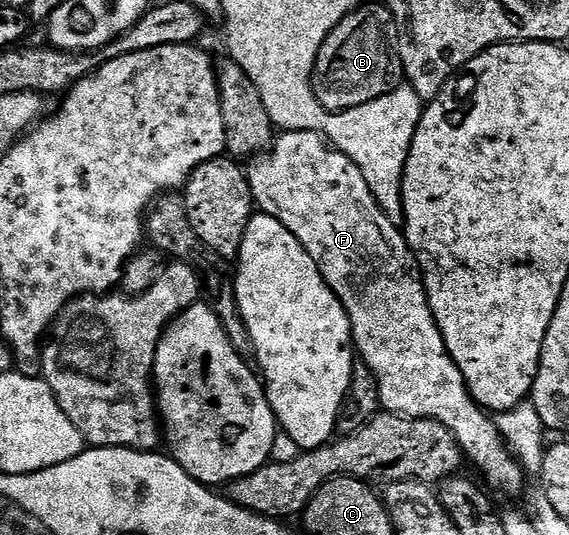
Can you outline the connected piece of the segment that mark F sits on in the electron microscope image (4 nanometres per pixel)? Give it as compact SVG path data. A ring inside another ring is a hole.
M289 130L281 133L273 141L267 152L253 157L247 163L246 173L248 175L248 183L252 189L253 203L263 213L277 218L303 244L306 252L310 252L314 264L318 264L318 268L322 272L322 276L326 280L328 287L336 293L338 300L343 304L344 310L347 312L348 319L350 320L355 353L371 368L378 380L381 407L389 414L403 414L405 418L429 418L435 422L441 422L453 434L456 441L460 443L460 448L464 452L465 459L469 463L472 461L476 464L477 468L484 473L485 480L494 489L505 490L508 494L518 493L524 486L524 478L526 479L525 471L522 469L516 454L508 449L508 444L504 441L504 437L500 435L500 430L496 426L495 421L472 399L472 393L469 392L468 385L464 382L462 372L454 364L452 357L448 355L448 349L442 340L442 332L434 320L432 309L428 303L428 293L424 291L424 279L420 273L420 266L416 262L416 256L412 253L412 249L409 248L408 240L404 237L401 227L389 220L384 209L378 204L378 200L370 192L370 184L366 184L366 176L362 176L358 164L354 164L354 160L350 160L342 151L329 145L319 134L312 134L309 130Z

